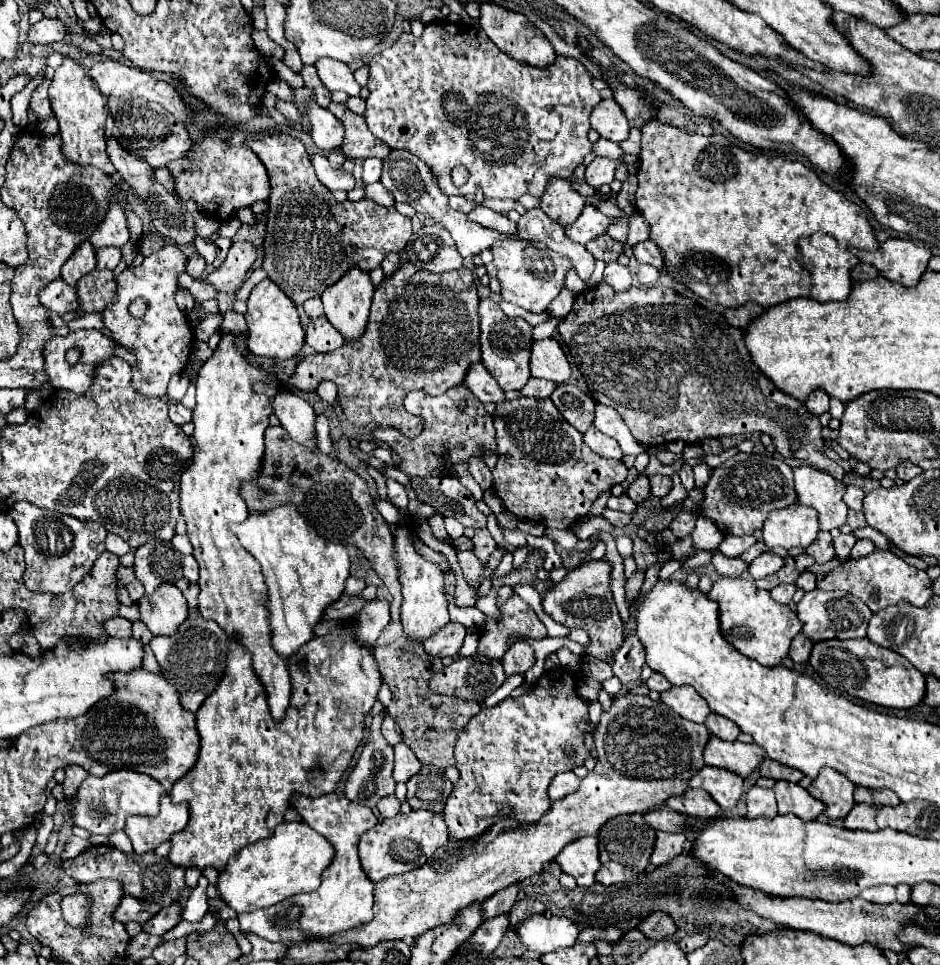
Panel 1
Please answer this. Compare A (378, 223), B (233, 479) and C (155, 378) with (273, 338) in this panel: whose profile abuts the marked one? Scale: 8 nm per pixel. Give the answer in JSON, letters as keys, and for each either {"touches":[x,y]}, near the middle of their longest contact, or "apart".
{"A":{"touches":[282,291]},"B":{"touches":[247,325]},"C":"apart"}

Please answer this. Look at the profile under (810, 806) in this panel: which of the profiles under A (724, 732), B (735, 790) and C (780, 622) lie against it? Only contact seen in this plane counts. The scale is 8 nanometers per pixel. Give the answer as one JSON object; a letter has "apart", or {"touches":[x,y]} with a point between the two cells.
{"A":"apart","B":"apart","C":"apart"}

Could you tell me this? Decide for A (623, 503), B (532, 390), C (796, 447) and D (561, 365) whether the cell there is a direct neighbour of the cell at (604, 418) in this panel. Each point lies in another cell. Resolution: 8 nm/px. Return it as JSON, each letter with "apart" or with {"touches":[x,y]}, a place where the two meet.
{"A":"apart","B":"apart","C":{"touches":[624,422]},"D":"apart"}

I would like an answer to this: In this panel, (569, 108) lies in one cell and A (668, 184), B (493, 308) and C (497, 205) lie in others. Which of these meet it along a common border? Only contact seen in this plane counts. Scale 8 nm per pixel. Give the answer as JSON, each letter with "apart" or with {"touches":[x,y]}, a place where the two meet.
{"A":"apart","B":"apart","C":{"touches":[502,198]}}

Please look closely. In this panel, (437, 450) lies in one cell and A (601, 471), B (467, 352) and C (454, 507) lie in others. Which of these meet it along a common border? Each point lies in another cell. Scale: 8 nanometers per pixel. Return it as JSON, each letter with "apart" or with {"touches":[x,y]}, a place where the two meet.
{"A":{"touches":[495,434]},"B":{"touches":[417,415]},"C":{"touches":[431,476]}}

